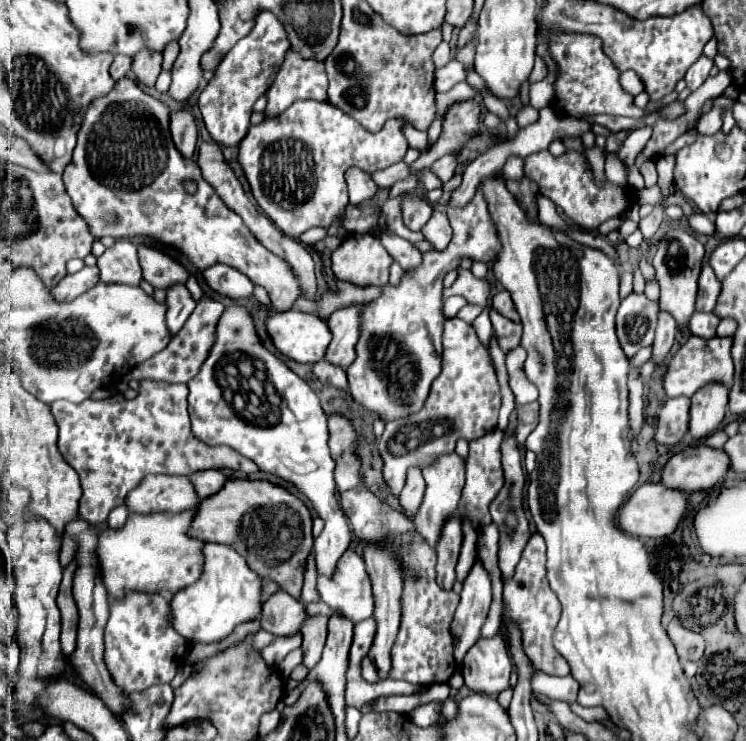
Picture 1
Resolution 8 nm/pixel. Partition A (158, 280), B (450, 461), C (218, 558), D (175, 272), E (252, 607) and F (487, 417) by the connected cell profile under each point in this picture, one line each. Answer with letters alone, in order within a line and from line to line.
A D
B
C E
F

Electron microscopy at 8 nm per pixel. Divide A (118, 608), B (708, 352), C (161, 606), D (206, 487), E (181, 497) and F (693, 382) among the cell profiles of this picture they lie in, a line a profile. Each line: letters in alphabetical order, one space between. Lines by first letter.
A C
B F
D
E

